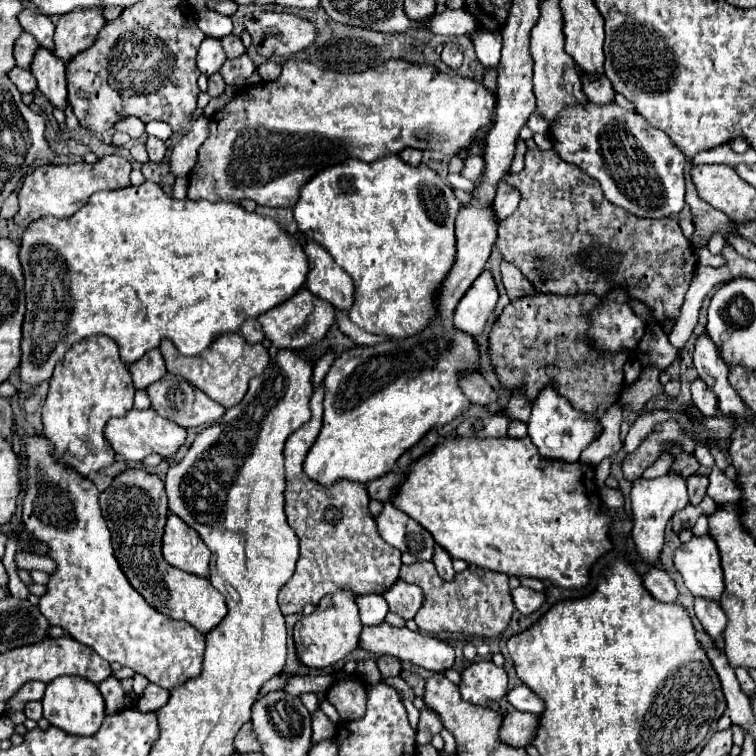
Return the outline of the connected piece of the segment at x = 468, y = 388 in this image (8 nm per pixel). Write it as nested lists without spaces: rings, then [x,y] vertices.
[[[468,372],[468,376],[460,376],[460,388],[474,404],[488,404],[496,400],[494,388],[482,378],[480,372]]]

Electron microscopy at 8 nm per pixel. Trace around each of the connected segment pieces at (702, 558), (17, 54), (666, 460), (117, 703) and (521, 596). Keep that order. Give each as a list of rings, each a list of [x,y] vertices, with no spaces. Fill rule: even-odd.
[[[694,536],[674,554],[674,564],[694,598],[720,602],[724,592],[718,546],[712,536]]]
[[[24,32],[18,40],[16,40],[16,46],[14,46],[14,58],[16,58],[16,66],[20,66],[20,68],[30,68],[30,64],[32,64],[32,58],[34,58],[34,54],[36,54],[36,50],[40,48],[40,44],[38,44],[38,40],[32,36],[32,34],[28,34],[28,32]]]
[[[663,453],[656,462],[647,468],[642,474],[643,478],[652,479],[666,474],[673,464],[673,457],[668,453]]]
[[[108,676],[108,680],[100,682],[100,692],[106,700],[106,714],[116,714],[124,708],[126,694],[114,676]]]
[[[518,586],[514,590],[510,590],[510,596],[514,600],[514,606],[520,614],[532,614],[536,612],[542,602],[544,602],[544,594],[542,592],[534,592],[530,588],[524,588],[524,586]]]

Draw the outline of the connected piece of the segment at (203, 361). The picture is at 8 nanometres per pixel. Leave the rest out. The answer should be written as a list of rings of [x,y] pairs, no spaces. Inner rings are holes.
[[[228,332],[226,336],[218,336],[204,352],[196,356],[182,356],[170,340],[160,342],[160,352],[166,360],[166,368],[170,374],[184,376],[190,384],[206,392],[212,400],[216,400],[224,408],[236,406],[248,390],[250,378],[260,376],[264,368],[270,364],[268,350],[262,344],[248,344],[240,336],[240,332]]]

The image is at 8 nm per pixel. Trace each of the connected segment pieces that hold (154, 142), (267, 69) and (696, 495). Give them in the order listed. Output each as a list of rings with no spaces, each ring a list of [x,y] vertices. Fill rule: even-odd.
[[[148,136],[146,148],[148,148],[148,156],[150,156],[152,162],[162,162],[164,156],[166,156],[166,150],[168,150],[166,142],[162,142],[162,140],[154,138],[154,136]]]
[[[268,60],[268,62],[264,62],[264,64],[260,64],[260,66],[258,66],[258,72],[260,72],[260,76],[262,76],[262,80],[264,80],[264,82],[276,80],[276,78],[280,76],[280,64],[278,64],[278,62]]]
[[[694,474],[694,476],[692,476],[692,478],[688,478],[686,482],[688,482],[688,496],[690,496],[690,504],[700,504],[700,500],[706,496],[708,476]]]

